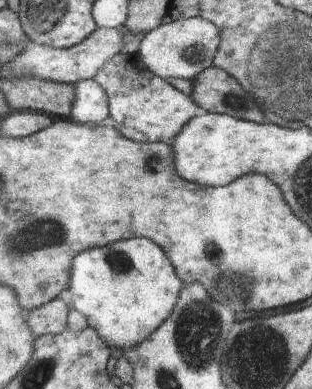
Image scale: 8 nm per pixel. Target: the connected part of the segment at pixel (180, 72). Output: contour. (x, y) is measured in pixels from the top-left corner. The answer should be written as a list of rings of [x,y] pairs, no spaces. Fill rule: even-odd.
[[[183,18],[168,24],[159,24],[139,38],[138,55],[147,69],[156,76],[165,79],[192,79],[206,67],[212,65],[212,59],[220,44],[219,30],[212,21],[205,18]]]

